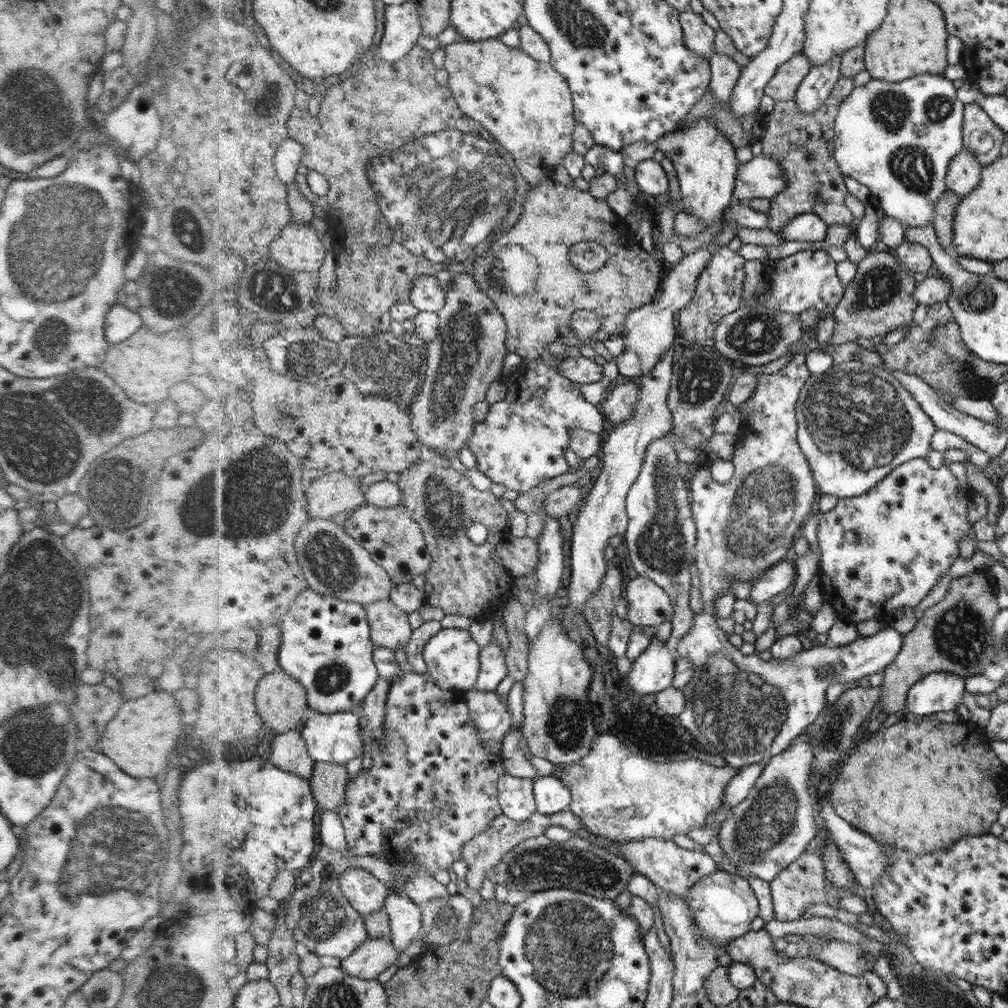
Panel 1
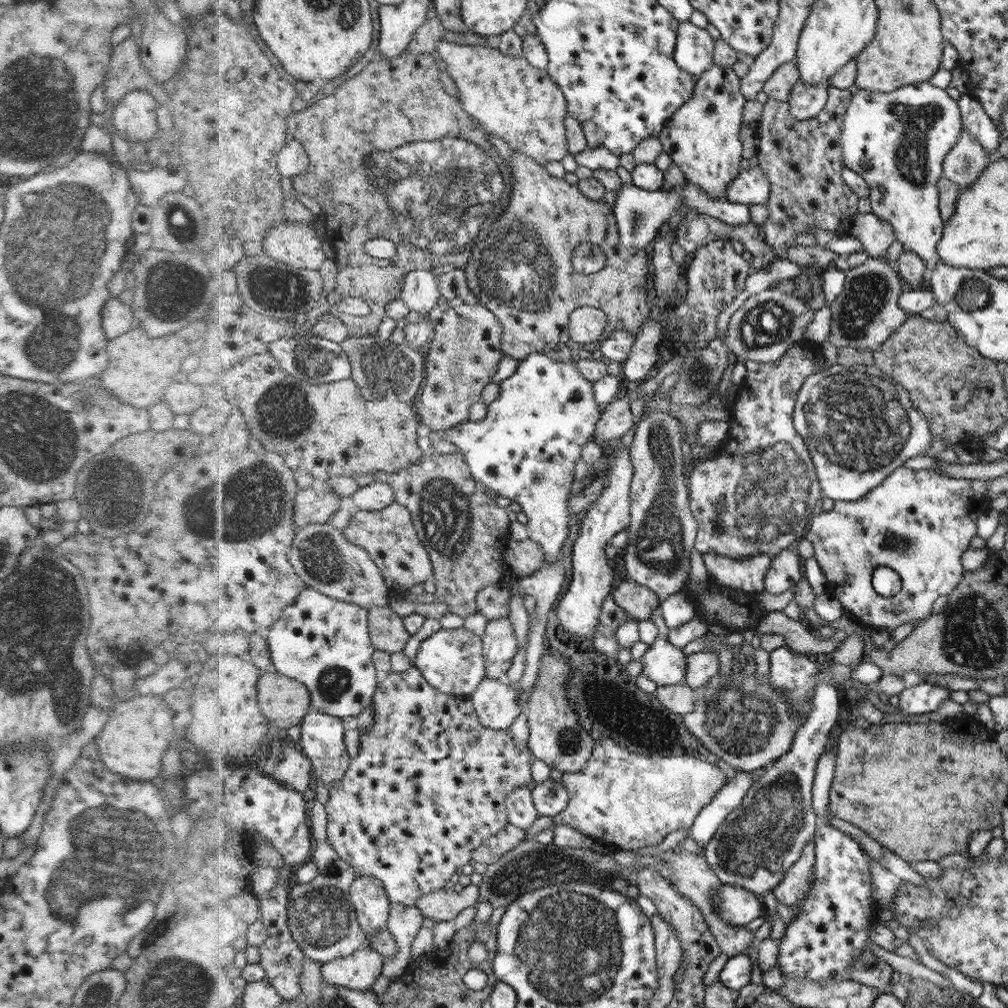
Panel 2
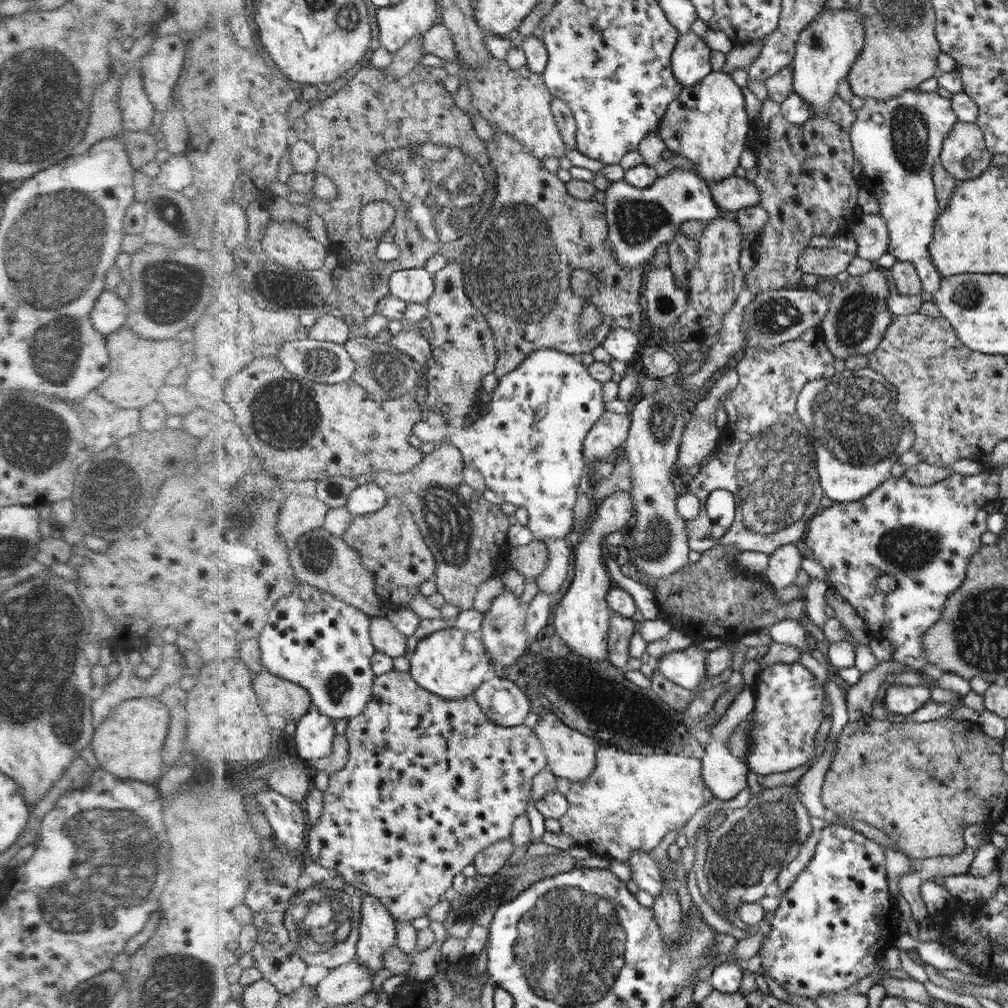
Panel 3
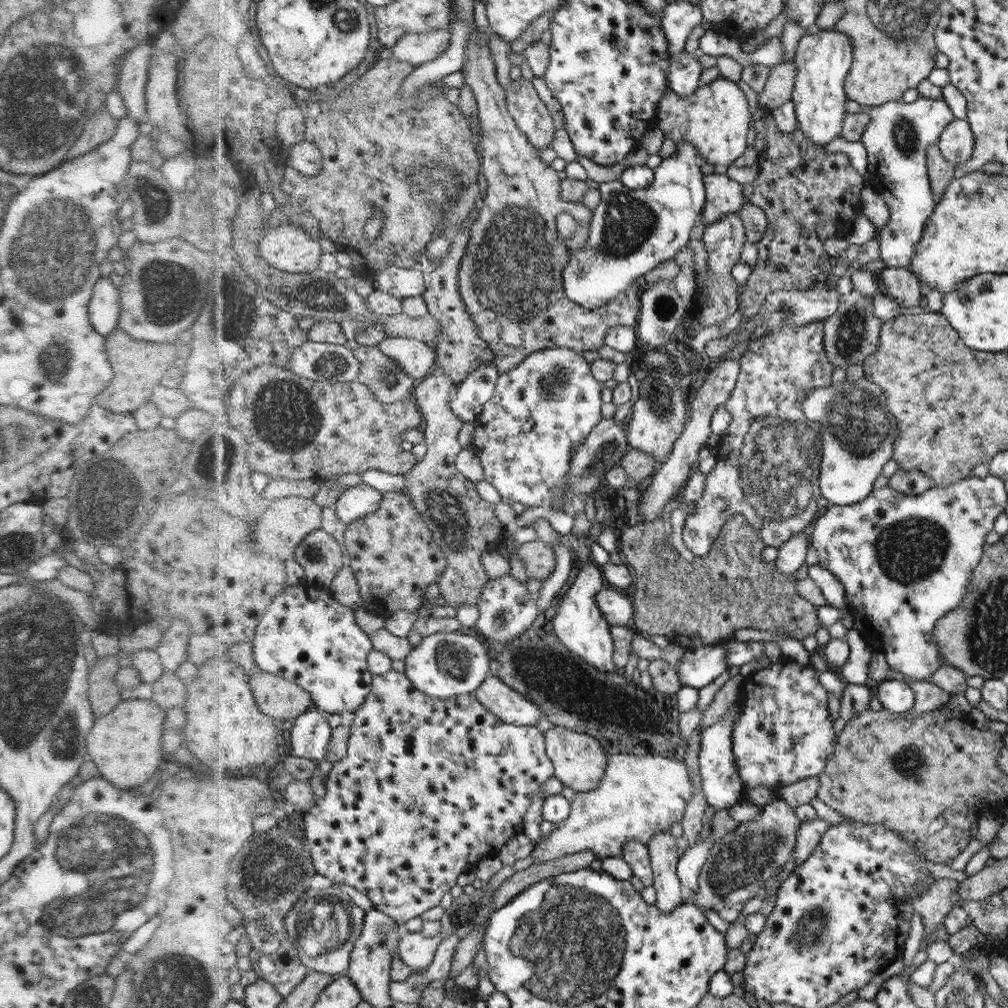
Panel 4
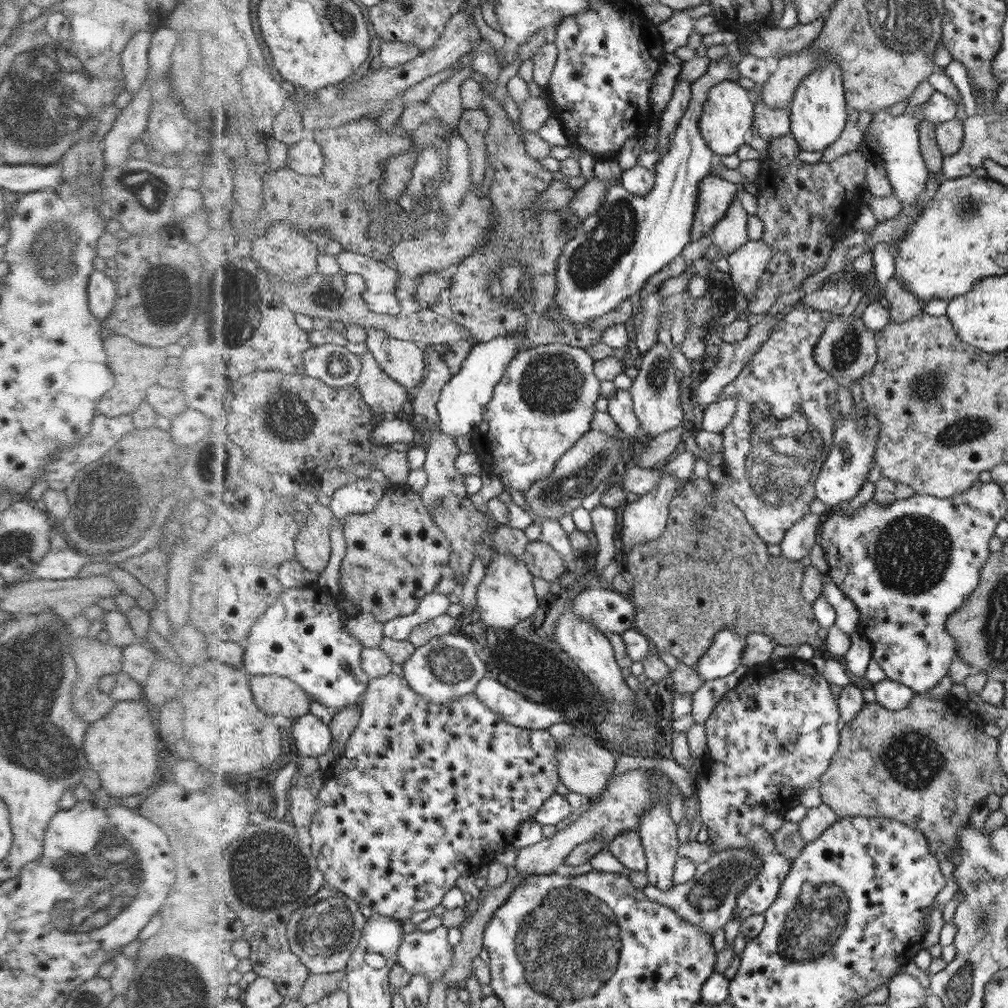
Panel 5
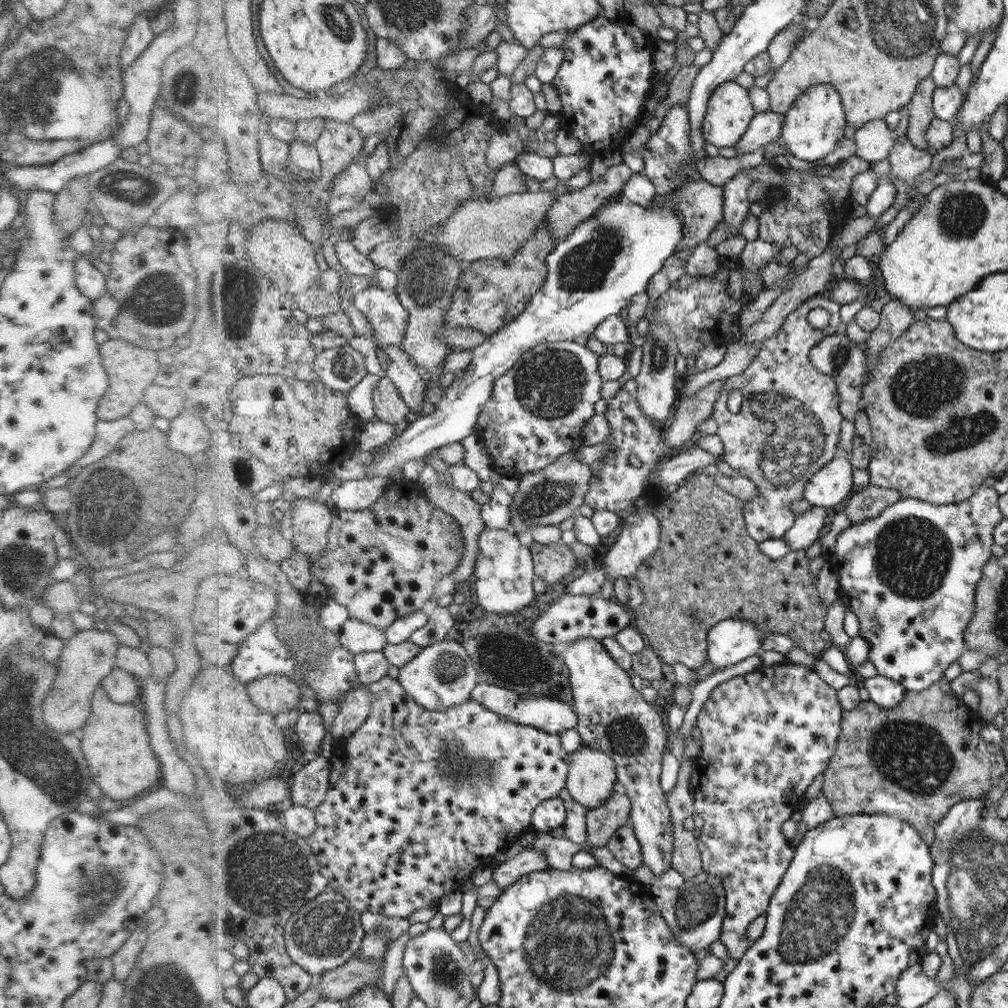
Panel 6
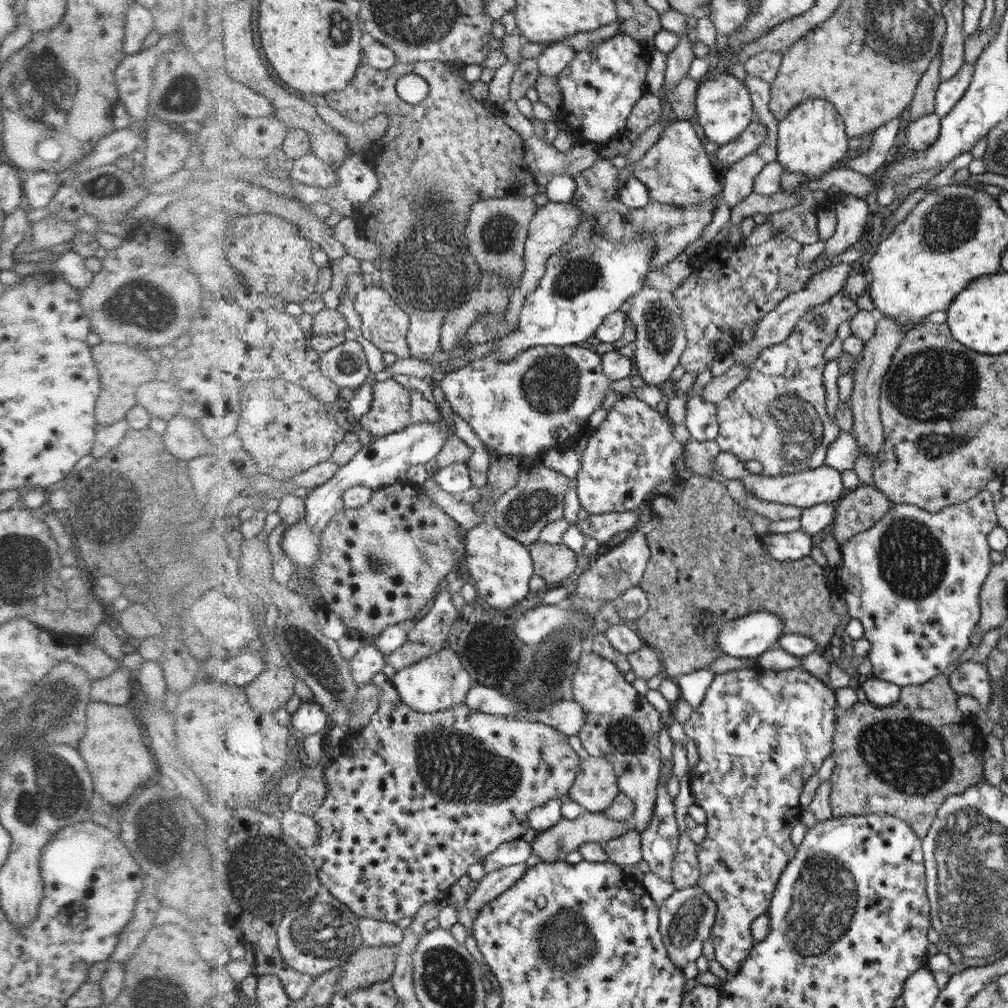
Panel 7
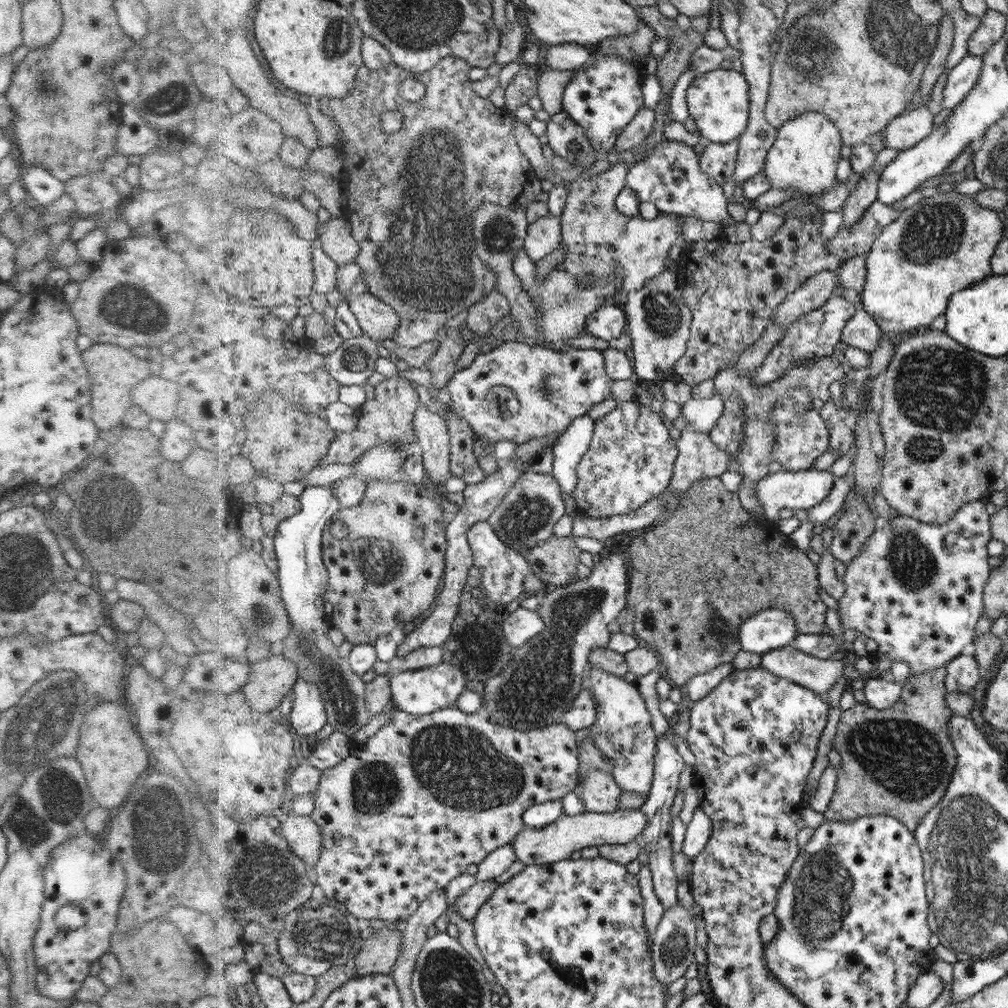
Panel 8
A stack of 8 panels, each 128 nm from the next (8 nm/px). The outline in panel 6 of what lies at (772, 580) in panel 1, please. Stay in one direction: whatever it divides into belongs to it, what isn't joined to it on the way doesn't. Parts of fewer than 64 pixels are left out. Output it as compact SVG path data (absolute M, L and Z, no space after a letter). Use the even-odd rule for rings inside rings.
M813 507L796 517L793 528L784 536L793 552L806 551L811 544L819 540L820 530L826 524L826 516L826 507Z

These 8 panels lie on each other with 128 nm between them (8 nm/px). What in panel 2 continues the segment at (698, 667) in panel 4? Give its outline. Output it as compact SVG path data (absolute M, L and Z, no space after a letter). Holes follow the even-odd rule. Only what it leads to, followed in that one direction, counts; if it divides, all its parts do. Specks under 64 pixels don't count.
M658 609L652 612L652 621L659 628L658 638L649 645L641 660L643 672L657 685L683 684L687 671L687 655L682 649L670 644L667 639L670 630Z

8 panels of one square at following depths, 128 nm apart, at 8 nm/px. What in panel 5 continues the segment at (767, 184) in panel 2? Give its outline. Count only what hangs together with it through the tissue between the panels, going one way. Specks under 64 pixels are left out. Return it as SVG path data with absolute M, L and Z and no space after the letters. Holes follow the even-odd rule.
M708 175L700 182L700 198L694 217L693 239L697 241L708 234L729 210L736 198L740 184L726 181L716 175Z

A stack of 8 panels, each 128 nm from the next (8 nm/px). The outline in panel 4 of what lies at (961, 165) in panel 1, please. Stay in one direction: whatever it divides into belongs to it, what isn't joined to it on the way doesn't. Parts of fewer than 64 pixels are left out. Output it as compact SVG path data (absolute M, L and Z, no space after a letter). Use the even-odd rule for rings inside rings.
M958 117L950 121L946 127L937 145L942 156L958 168L972 156L974 133L972 133L967 119Z

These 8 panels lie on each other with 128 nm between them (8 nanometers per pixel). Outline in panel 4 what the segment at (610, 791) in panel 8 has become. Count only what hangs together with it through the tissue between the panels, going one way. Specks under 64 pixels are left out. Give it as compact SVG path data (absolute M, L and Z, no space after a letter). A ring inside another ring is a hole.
M555 726L545 732L545 749L549 758L553 761L554 777L564 785L573 788L578 793L594 790L601 784L604 770L609 762L609 756L600 748L600 742L586 733L579 733Z

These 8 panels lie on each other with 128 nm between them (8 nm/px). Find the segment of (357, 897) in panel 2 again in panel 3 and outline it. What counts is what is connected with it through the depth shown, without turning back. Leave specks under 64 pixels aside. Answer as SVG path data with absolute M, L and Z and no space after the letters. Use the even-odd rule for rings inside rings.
M368 893L364 896L358 957L375 975L386 967L386 953L396 947L398 923L382 900Z

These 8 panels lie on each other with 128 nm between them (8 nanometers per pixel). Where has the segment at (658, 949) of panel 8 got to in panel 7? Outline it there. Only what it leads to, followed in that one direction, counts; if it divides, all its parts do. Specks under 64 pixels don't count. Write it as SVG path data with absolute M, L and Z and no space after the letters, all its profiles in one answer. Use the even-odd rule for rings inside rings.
M698 884L695 886L675 891L670 895L660 908L658 919L662 939L665 942L666 951L675 966L682 969L689 962L694 962L702 954L702 940L708 940L717 918L716 899L706 895Z

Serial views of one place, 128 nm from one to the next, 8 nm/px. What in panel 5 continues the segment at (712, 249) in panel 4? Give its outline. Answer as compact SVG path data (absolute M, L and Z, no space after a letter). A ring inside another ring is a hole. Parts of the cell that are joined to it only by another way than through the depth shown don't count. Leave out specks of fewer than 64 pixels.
M736 195L728 212L708 233L713 244L720 248L720 254L732 254L738 247L749 241L747 237L748 217L749 214L746 213Z

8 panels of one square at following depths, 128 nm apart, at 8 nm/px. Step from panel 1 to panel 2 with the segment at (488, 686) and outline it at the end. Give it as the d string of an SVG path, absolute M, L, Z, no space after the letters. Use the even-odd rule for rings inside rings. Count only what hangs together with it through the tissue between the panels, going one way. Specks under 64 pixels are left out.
M508 615L500 620L490 621L481 637L486 678L501 680L514 664L512 659L517 653L517 636Z

